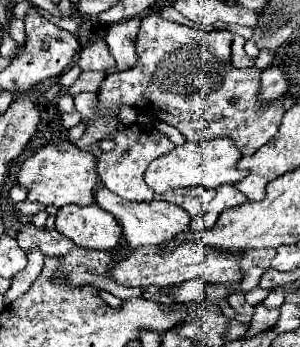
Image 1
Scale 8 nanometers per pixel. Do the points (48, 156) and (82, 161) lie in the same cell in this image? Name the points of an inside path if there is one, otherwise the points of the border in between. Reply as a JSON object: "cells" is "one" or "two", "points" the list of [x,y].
{"cells":"one","points":[[65,161]]}

